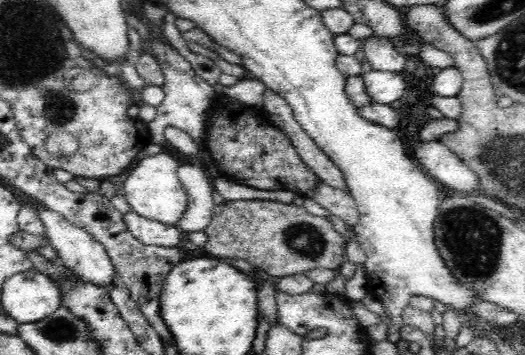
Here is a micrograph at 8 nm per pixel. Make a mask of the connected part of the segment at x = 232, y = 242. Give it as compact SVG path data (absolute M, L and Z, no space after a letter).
M224 201L213 207L212 219L203 231L207 235L204 249L211 257L244 259L256 268L262 269L272 277L286 277L310 272L312 269L324 268L339 270L346 261L346 239L324 217L308 213L296 203L282 204L276 201Z

